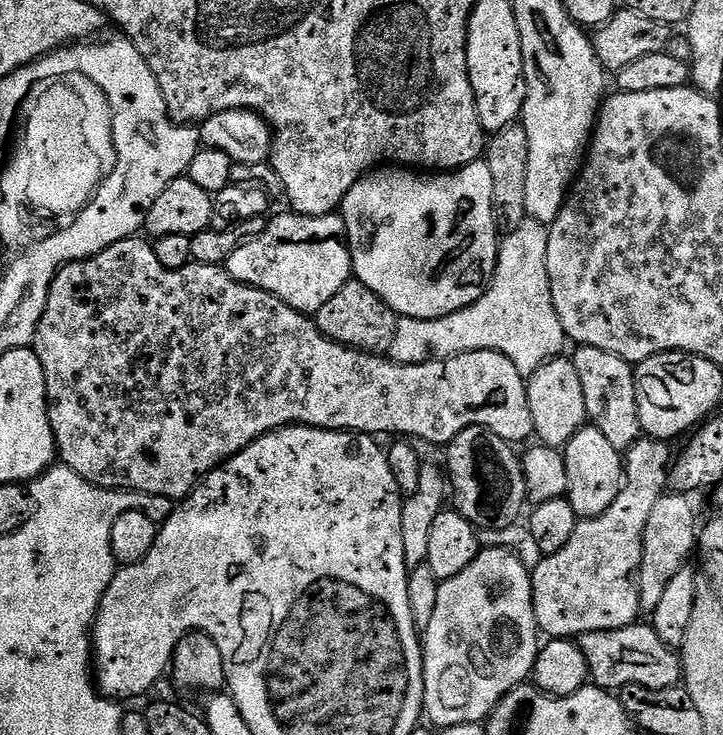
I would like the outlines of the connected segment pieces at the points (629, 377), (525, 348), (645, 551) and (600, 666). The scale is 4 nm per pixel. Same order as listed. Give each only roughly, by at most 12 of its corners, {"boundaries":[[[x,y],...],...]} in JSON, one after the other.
{"boundaries":[[[581,347],[591,427],[622,454],[642,439],[633,365]],[[549,225],[501,239],[478,302],[397,319],[391,359],[506,354],[526,378],[566,337],[546,270]],[[665,494],[642,538],[634,579],[641,613],[658,606],[689,563],[698,523],[693,497]],[[651,623],[578,637],[591,683],[681,683],[677,649]]]}

